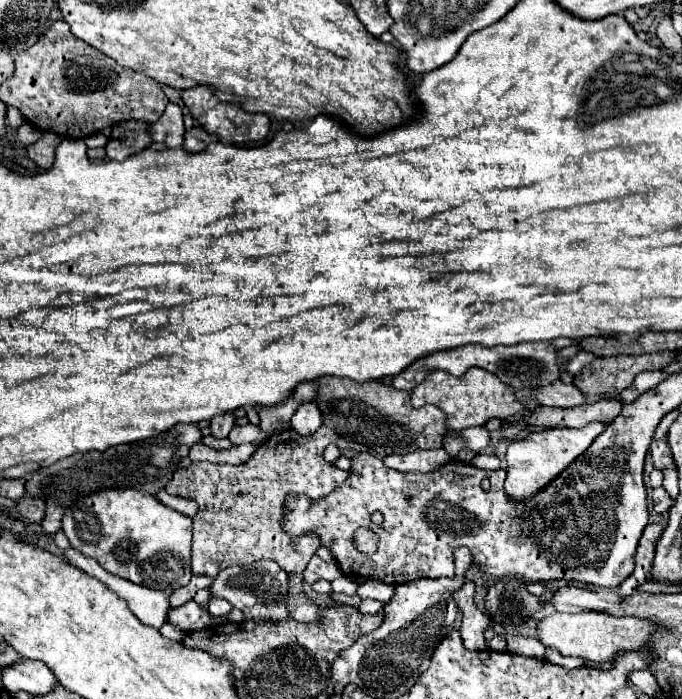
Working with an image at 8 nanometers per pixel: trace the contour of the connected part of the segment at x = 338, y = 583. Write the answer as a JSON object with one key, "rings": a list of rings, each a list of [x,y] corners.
{"rings":[[[345,575],[331,581],[331,587],[333,587],[333,593],[345,593],[345,595],[355,595],[355,591],[357,591],[357,585],[351,579],[347,579]]]}

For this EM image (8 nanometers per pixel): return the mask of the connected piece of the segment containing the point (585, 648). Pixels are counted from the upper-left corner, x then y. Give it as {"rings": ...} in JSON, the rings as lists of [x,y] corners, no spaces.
{"rings":[[[595,611],[581,613],[555,613],[539,621],[537,637],[545,647],[555,647],[563,655],[581,657],[595,663],[613,663],[619,651],[639,651],[653,641],[657,625],[649,619],[637,617],[611,617]]]}

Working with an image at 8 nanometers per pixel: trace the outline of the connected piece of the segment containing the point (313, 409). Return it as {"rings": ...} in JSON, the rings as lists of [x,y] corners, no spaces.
{"rings":[[[303,403],[303,407],[299,407],[295,411],[295,415],[291,417],[291,427],[299,433],[309,437],[313,431],[317,431],[321,427],[321,411],[315,403]]]}

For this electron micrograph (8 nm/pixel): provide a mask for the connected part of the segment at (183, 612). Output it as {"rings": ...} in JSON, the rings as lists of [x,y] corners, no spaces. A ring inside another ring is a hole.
{"rings":[[[189,601],[169,613],[169,623],[181,627],[183,631],[199,631],[207,627],[207,617],[209,613],[203,607],[199,607],[195,601]]]}

